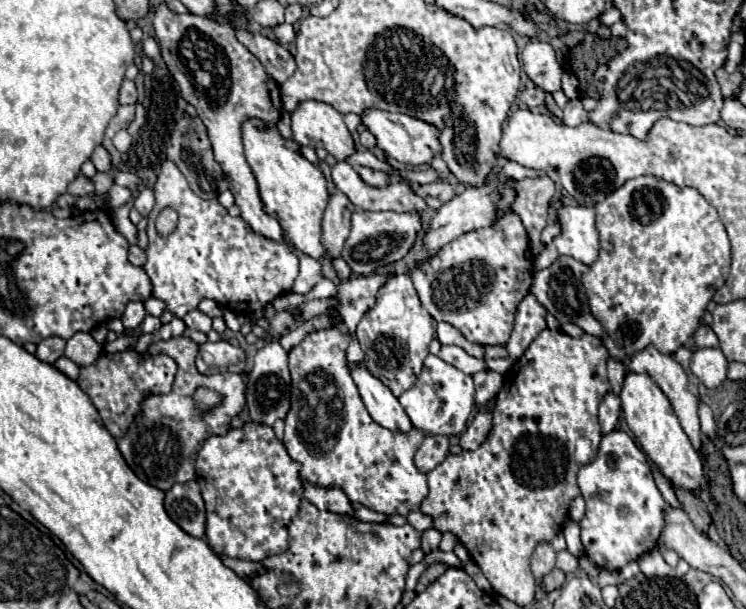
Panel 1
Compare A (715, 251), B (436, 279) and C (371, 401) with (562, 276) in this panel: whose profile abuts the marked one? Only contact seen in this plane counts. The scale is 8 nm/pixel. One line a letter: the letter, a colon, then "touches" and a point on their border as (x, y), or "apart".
A: touches (589, 304)
B: touches (532, 282)
C: apart

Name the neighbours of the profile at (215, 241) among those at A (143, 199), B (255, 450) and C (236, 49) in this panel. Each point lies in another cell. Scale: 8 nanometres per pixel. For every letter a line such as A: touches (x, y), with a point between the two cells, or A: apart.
A: touches (154, 204)
B: apart
C: touches (265, 236)

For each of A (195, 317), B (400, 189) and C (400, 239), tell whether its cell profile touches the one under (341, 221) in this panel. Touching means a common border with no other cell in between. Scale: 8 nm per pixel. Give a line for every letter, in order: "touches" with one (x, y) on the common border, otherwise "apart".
A: apart
B: touches (348, 198)
C: touches (349, 232)

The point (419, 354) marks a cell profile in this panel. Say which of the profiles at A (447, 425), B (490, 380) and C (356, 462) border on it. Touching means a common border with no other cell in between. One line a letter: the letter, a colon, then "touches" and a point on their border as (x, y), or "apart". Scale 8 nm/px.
A: touches (415, 379)
B: apart
C: touches (372, 306)

